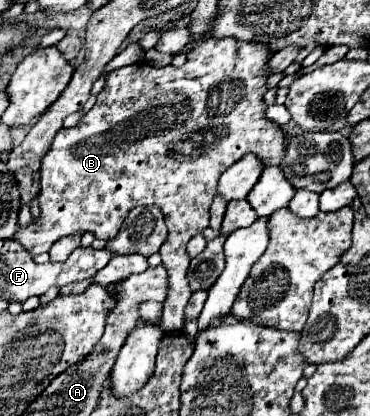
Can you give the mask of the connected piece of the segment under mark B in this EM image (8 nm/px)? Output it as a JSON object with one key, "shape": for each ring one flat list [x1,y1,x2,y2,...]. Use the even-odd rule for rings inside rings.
{"shape":[[208,38,204,42,200,42,194,50,188,52,188,62,182,66,182,68,174,68,174,66,166,66,166,68,154,68,152,64,148,62,140,62,140,64,130,64,130,66,124,66,124,68,118,68,118,70,112,70,108,76,106,76,106,84,102,88,102,92,98,94,96,98,96,104,94,108,84,114,80,118,80,122,74,126,74,128,62,128,54,142,52,142,52,148,50,152,44,156,42,160,42,168,40,168,40,174,42,174,42,192,38,196,38,202,40,202,40,210,42,210,42,216,40,216,40,222,38,224,30,224,28,228,20,228,18,234,16,234,16,242,20,242,30,254,40,254,40,252,48,252,50,246,64,238,64,236,70,236,74,232,92,232,96,238,104,238,104,240,110,240,118,234,124,218,128,216,128,212,136,206,160,206,162,212,166,214,166,224,168,224,168,240,164,242,164,246,160,248,160,256,162,256,162,264,168,268,168,274,170,274,170,290,168,290,168,298,164,302,164,314,162,314,162,330,164,332,172,332,172,330,182,330,184,326,184,308,190,300,190,286,188,286,188,280,186,280,186,274,188,274,188,262,190,262,190,256,186,252,186,244,188,240,202,232,204,228,208,228,208,222,210,222,210,204,216,196,216,188,218,188,218,180,222,176,222,172,226,168,230,168,234,162,238,162,244,154,248,152,254,152,258,154,266,166,272,166,272,164,280,164,282,162,282,154,286,152,284,144,286,144,286,138,280,130,278,124,270,122,266,116,264,116,264,110,266,110,266,104,262,100,262,96,266,94,266,80,268,80,268,74,264,72,266,68,266,62,270,60,270,50,266,50,266,46,254,46,254,42,234,42,234,38,226,38,222,42,214,42,214,38],[184,140,190,142,190,146,196,148,196,160,192,156,192,150,186,150,182,148,182,152,178,152,178,142,184,144]]}

